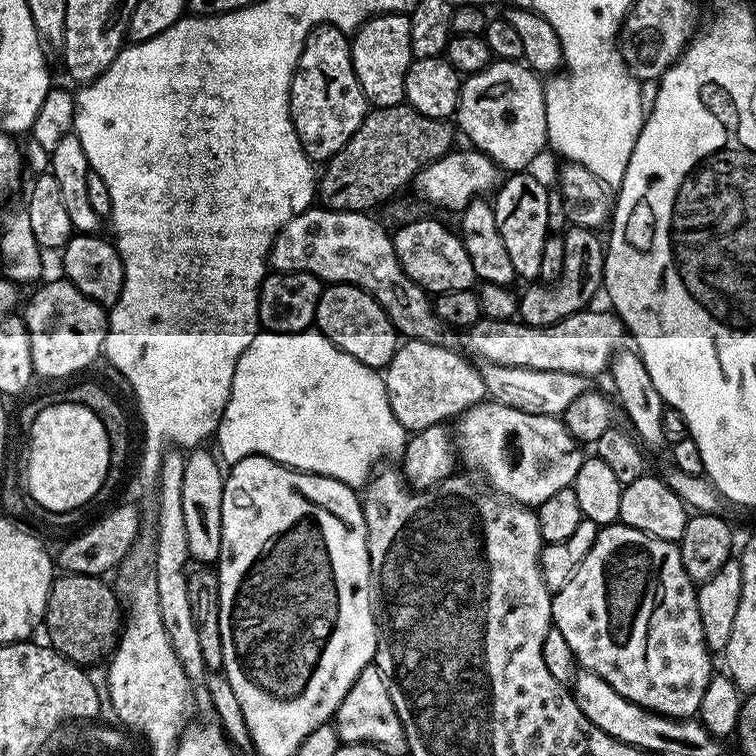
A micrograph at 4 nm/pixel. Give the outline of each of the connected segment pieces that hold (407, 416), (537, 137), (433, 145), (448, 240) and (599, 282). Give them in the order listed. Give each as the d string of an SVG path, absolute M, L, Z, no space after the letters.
M405 339L387 368L383 369L390 410L394 410L394 418L398 418L410 434L443 425L446 420L451 421L485 399L479 367L475 363L472 365L471 359L463 360L458 353L444 347L443 343Z
M496 60L461 83L454 120L463 139L465 136L475 151L490 157L497 168L508 174L523 173L548 143L541 77L523 62Z
M408 103L395 104L385 108L372 108L364 117L362 126L334 154L331 160L323 165L324 173L321 171L318 176L318 200L321 205L330 210L339 212L368 212L381 204L387 205L404 187L411 185L416 175L424 169L427 164L442 158L445 154L453 151L458 132L451 119L439 120L430 118L418 110L414 110Z
M417 218L411 224L401 224L395 229L392 245L398 254L402 270L406 270L409 278L418 282L418 286L422 286L429 294L472 288L477 283L477 278L474 266L470 263L470 254L466 254L464 241L446 225L424 219Z
M569 227L563 233L564 257L562 274L551 286L544 286L541 292L520 292L518 296L518 316L521 321L535 328L545 328L562 322L575 312L583 312L596 295L601 295L604 287L604 254L606 244L591 228Z

